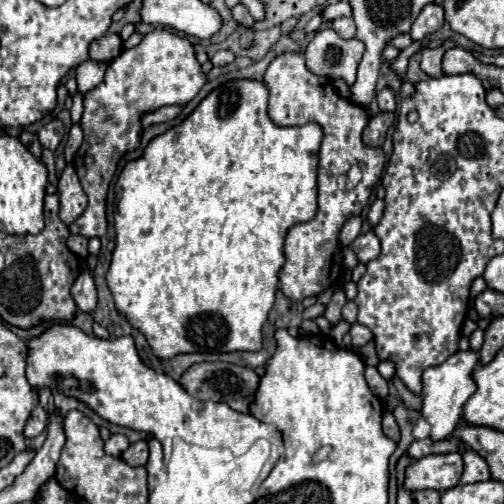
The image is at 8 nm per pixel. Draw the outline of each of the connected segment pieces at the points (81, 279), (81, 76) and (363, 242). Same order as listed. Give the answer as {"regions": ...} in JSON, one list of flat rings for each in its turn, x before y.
{"regions":[[[82,271,70,289,72,299,76,301,78,309,84,313,92,313,96,309,96,287,94,279,88,271]],[[88,59,76,67,78,89,82,95,86,95,90,89,94,89,96,85,102,83,106,67,108,67,108,63,100,63,100,61,92,61,92,59]],[[368,231,364,235,358,235,350,247,358,255,360,263,368,263,368,261,376,259,378,253,380,253,380,241,374,235,374,231]]]}

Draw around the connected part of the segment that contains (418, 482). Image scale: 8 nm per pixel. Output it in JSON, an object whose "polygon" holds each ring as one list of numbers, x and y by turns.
{"polygon":[[458,451,444,455,428,455,424,459,414,461,406,469,404,487,408,491,436,489,442,493,458,485,462,471,464,471,464,463]]}

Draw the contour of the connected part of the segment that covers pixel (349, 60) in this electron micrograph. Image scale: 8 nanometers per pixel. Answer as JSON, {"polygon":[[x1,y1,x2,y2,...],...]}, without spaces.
{"polygon":[[332,27,320,29,304,51,306,67,312,73,328,79,344,79,348,85,356,81,356,69,362,55,362,41,342,39]]}

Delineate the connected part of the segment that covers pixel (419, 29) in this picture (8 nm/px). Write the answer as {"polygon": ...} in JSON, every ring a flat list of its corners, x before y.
{"polygon":[[430,3,422,9,422,13,418,15,416,23,412,25,412,39,414,41,422,41,424,37,428,37,430,33,436,33,440,27,444,25,444,9,442,5,436,5,436,3]]}

